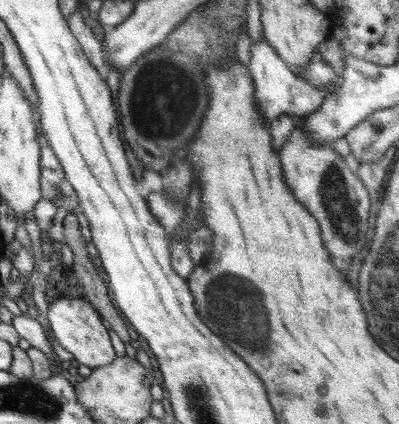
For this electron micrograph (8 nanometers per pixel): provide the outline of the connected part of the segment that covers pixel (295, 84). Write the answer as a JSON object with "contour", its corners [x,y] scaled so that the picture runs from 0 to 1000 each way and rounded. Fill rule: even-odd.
{"contour":[[[662,85],[627,111],[627,151],[619,156],[627,182],[637,191],[639,241],[649,250],[649,264],[669,283],[682,288],[702,271],[729,271],[754,278],[759,271],[792,259],[812,241],[817,217],[802,208],[782,208],[767,189],[752,186],[714,156],[697,127],[662,97]]]}

